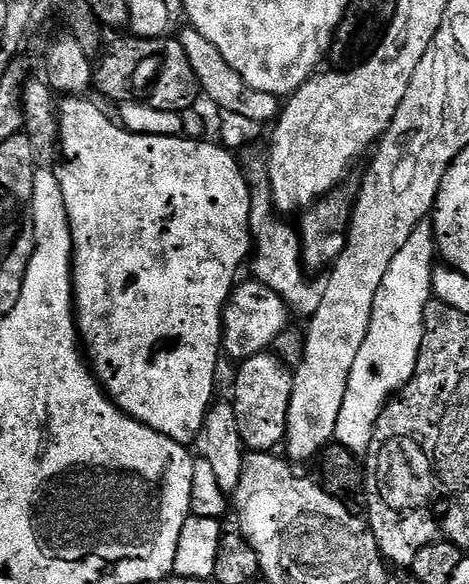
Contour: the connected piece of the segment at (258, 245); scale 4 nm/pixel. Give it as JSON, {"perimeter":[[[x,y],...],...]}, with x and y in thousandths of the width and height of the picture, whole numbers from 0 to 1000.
{"perimeter":[[[552,284],[531,295],[533,322],[533,397],[539,420],[539,466],[537,474],[569,493],[582,497],[603,515],[614,529],[629,539],[661,546],[672,541],[684,524],[687,505],[693,503],[693,483],[663,483],[652,476],[652,464],[644,454],[644,418],[635,399],[599,384],[586,372],[584,349],[578,342],[576,315],[569,308],[569,293]]]}

